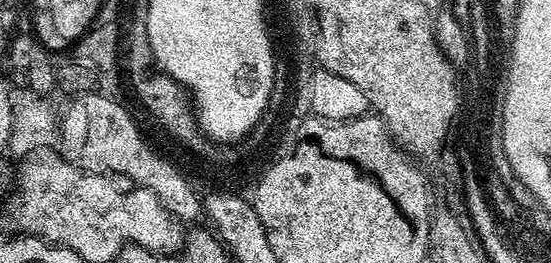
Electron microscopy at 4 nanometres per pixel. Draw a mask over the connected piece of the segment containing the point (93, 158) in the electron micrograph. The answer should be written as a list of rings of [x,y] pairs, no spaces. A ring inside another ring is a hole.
[[[84,93],[69,103],[70,113],[64,123],[64,138],[58,142],[62,157],[78,170],[94,169],[94,174],[110,175],[113,169],[126,171],[138,181],[150,185],[161,206],[177,220],[189,223],[201,218],[203,204],[184,172],[174,161],[163,155],[152,155],[138,139],[130,119],[122,111],[122,103],[100,93]],[[80,117],[86,117],[86,125],[80,127]]]

